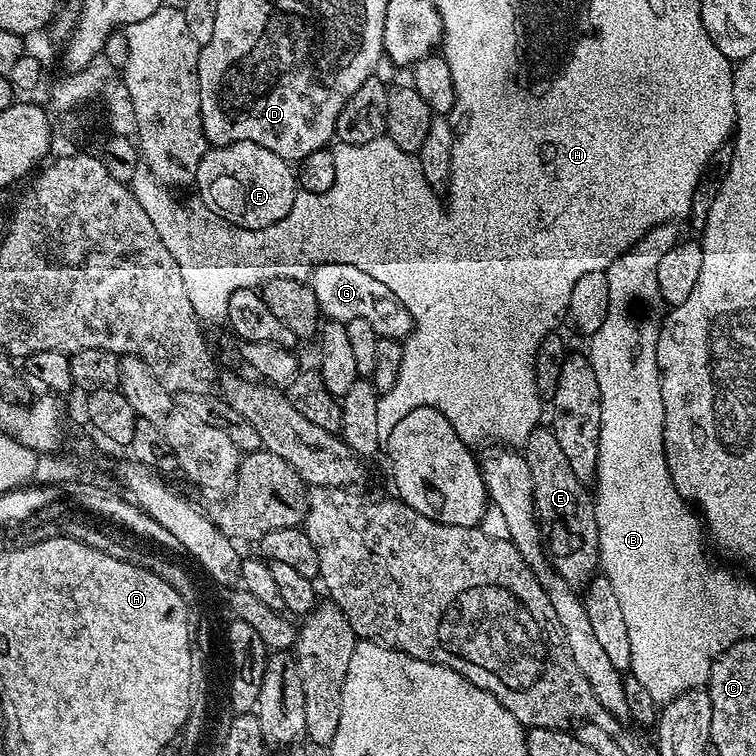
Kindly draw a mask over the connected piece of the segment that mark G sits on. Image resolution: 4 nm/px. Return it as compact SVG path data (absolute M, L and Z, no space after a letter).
M323 262L317 263L313 268L316 269L312 272L310 287L317 307L328 320L347 322L366 318L366 322L370 322L370 326L374 326L377 337L385 340L403 341L412 331L413 323L406 306L402 306L402 302L398 298L394 298L390 286L378 282L378 278L370 278L370 274L366 274L366 270L358 270L358 266L353 264L326 264Z

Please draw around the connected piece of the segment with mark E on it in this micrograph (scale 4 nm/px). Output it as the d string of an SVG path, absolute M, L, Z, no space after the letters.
M537 426L527 440L523 441L522 455L530 466L530 478L534 482L534 506L540 530L547 541L546 551L552 566L566 583L573 586L587 585L590 575L597 571L600 562L593 493L589 485L583 484L578 474L574 474L551 427Z

